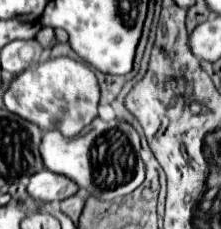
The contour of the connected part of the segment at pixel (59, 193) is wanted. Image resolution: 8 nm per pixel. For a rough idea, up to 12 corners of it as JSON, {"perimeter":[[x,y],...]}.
{"perimeter":[[53,171],[31,177],[27,191],[43,203],[77,193],[77,183]]}

